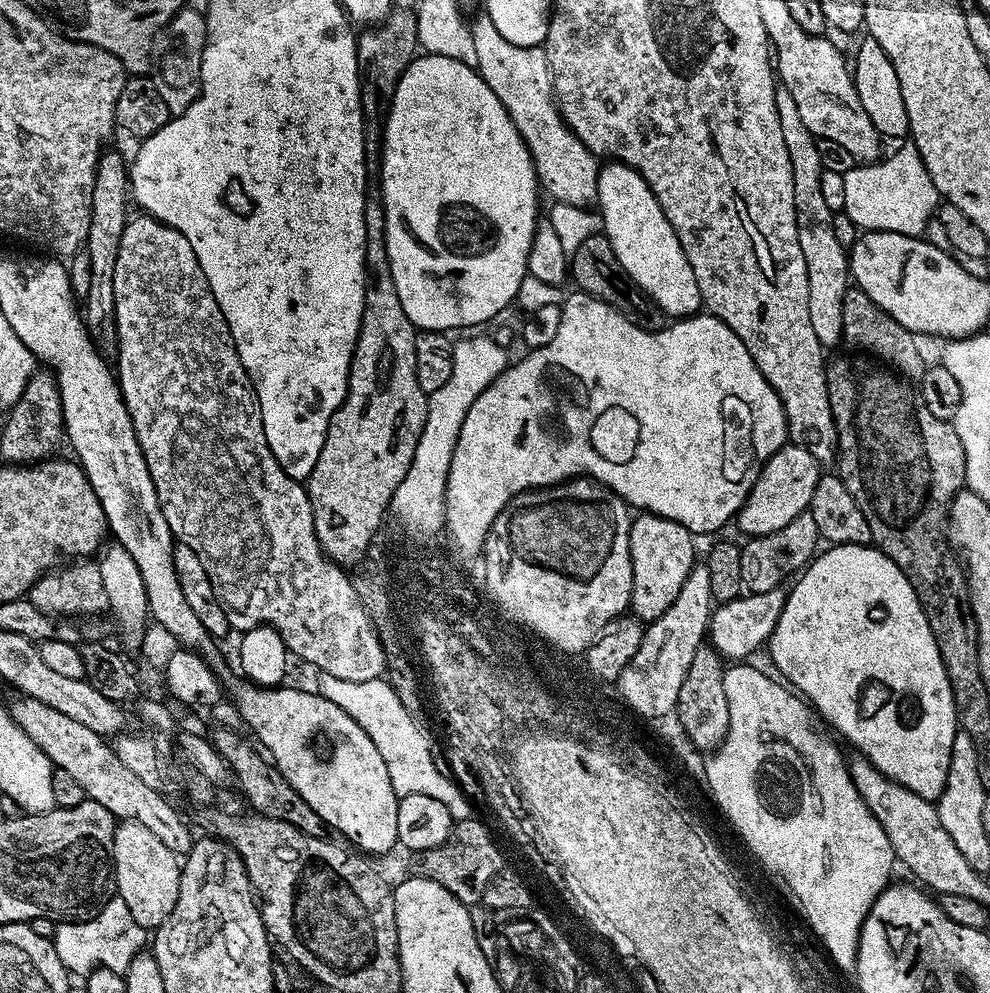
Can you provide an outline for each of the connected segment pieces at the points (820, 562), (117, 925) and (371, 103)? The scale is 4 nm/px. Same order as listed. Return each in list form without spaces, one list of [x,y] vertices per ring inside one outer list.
[[[842,544],[829,547],[827,550],[829,552],[822,553],[823,551],[821,551],[799,573],[798,579],[800,581],[796,585],[791,585],[785,608],[782,610],[781,617],[778,618],[777,625],[774,626],[772,636],[769,637],[766,643],[768,656],[772,659],[773,666],[781,672],[779,675],[815,711],[817,708],[860,751],[857,753],[863,759],[870,761],[872,767],[878,769],[886,778],[890,778],[904,786],[906,790],[935,802],[939,800],[942,790],[946,786],[952,747],[954,746],[958,725],[956,723],[956,707],[954,706],[954,694],[950,686],[950,678],[946,674],[946,666],[942,662],[938,642],[934,642],[930,622],[926,622],[926,614],[918,602],[918,594],[914,594],[914,586],[910,586],[906,574],[902,574],[902,570],[898,570],[898,566],[894,562],[890,562],[890,558],[886,558],[879,548],[863,544]]]
[[[112,898],[112,901],[109,899],[91,919],[57,923],[54,943],[58,958],[62,958],[69,973],[87,974],[93,968],[101,967],[124,974],[131,960],[145,947],[144,936],[145,929],[139,928],[134,922],[130,910],[126,910],[126,902]]]
[[[393,7],[379,24],[359,33],[356,41],[356,57],[360,67],[360,94],[365,113],[383,113],[387,109],[396,83],[418,55],[418,26],[411,7]]]

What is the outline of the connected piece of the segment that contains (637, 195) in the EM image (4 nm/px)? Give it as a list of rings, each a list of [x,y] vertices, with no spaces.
[[[605,163],[598,174],[598,190],[598,209],[604,219],[603,235],[607,236],[616,261],[624,267],[630,279],[647,294],[661,313],[699,313],[702,301],[694,270],[680,248],[676,231],[664,217],[658,198],[642,174],[629,164]]]

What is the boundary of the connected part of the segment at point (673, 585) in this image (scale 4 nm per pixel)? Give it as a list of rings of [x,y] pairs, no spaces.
[[[644,512],[632,521],[630,530],[630,558],[632,559],[631,615],[641,622],[651,622],[665,614],[682,590],[693,565],[697,563],[696,544],[693,533],[685,524]]]

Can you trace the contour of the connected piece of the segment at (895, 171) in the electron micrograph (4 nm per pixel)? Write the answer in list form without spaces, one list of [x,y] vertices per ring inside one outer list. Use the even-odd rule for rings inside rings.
[[[906,138],[900,145],[902,148],[888,162],[882,160],[860,164],[844,172],[844,211],[861,231],[901,232],[904,235],[921,237],[931,214],[933,217],[941,203],[941,194],[922,162],[917,144]]]

